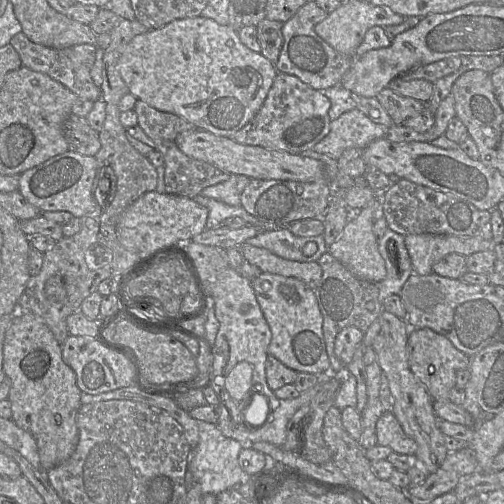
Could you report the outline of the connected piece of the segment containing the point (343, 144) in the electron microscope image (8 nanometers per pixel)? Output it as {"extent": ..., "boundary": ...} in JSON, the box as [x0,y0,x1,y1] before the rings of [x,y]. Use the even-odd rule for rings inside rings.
{"extent":[314,109,388,159],"boundary":[[[353,109],[343,113],[337,119],[331,121],[329,133],[314,147],[317,153],[327,154],[332,158],[338,159],[342,153],[349,148],[364,149],[376,139],[385,137],[388,127],[374,123],[360,110]]]}

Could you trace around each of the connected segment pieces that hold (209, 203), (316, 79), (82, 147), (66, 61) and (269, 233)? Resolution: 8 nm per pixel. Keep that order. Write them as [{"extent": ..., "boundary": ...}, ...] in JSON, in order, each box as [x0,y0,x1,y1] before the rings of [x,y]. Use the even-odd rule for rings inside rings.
[{"extent":[193,194,269,230],"boundary":[[[201,194],[195,196],[193,199],[208,210],[206,229],[218,228],[224,220],[230,217],[240,217],[248,225],[260,227],[263,230],[265,230],[265,226],[269,226],[266,222],[260,221],[249,214],[241,205],[230,206],[221,201],[204,197]]]},{"extent":[275,1,354,90],"boundary":[[[307,1],[296,14],[282,26],[283,45],[278,60],[275,62],[277,72],[294,75],[303,83],[316,90],[340,85],[343,76],[351,67],[354,57],[341,54],[326,43],[315,32],[315,26],[327,17],[315,1]]]},{"extent":[62,115,101,156],"boundary":[[[69,115],[63,123],[62,131],[70,151],[95,156],[101,147],[99,132],[84,117]]]},{"extent":[10,32,101,102],"boundary":[[[23,32],[13,36],[10,40],[10,45],[13,46],[19,54],[23,67],[50,76],[79,98],[92,102],[101,98],[101,88],[96,86],[90,74],[96,59],[95,45],[79,44],[63,49],[50,48],[32,42]]]},{"extent":[246,228,328,262],"boundary":[[[288,228],[262,231],[255,237],[248,239],[246,243],[265,248],[281,258],[299,262],[317,262],[324,253],[328,252],[323,234],[300,237],[291,233]],[[309,242],[316,243],[318,247],[312,256],[303,254],[303,247]]]}]

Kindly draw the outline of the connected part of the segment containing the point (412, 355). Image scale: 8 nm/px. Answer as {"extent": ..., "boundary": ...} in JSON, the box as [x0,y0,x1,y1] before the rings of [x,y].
{"extent":[407,328,470,401],"boundary":[[[429,328],[410,329],[407,358],[411,372],[434,401],[449,399],[451,389],[456,386],[456,373],[469,369],[470,363],[468,355],[458,350],[445,336]]]}

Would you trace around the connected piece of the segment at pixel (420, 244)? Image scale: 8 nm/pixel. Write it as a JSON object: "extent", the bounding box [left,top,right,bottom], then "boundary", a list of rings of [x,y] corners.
{"extent":[405,234,494,275],"boundary":[[[411,234],[405,236],[412,270],[418,275],[429,275],[432,266],[445,256],[457,253],[465,257],[476,252],[494,250],[492,240],[454,235]]]}

